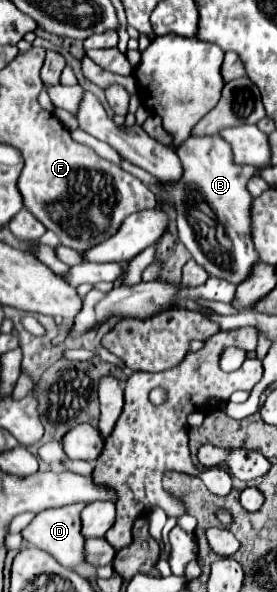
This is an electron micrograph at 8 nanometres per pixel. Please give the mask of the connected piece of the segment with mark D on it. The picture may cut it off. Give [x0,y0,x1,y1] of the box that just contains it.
[22,504,86,568]

